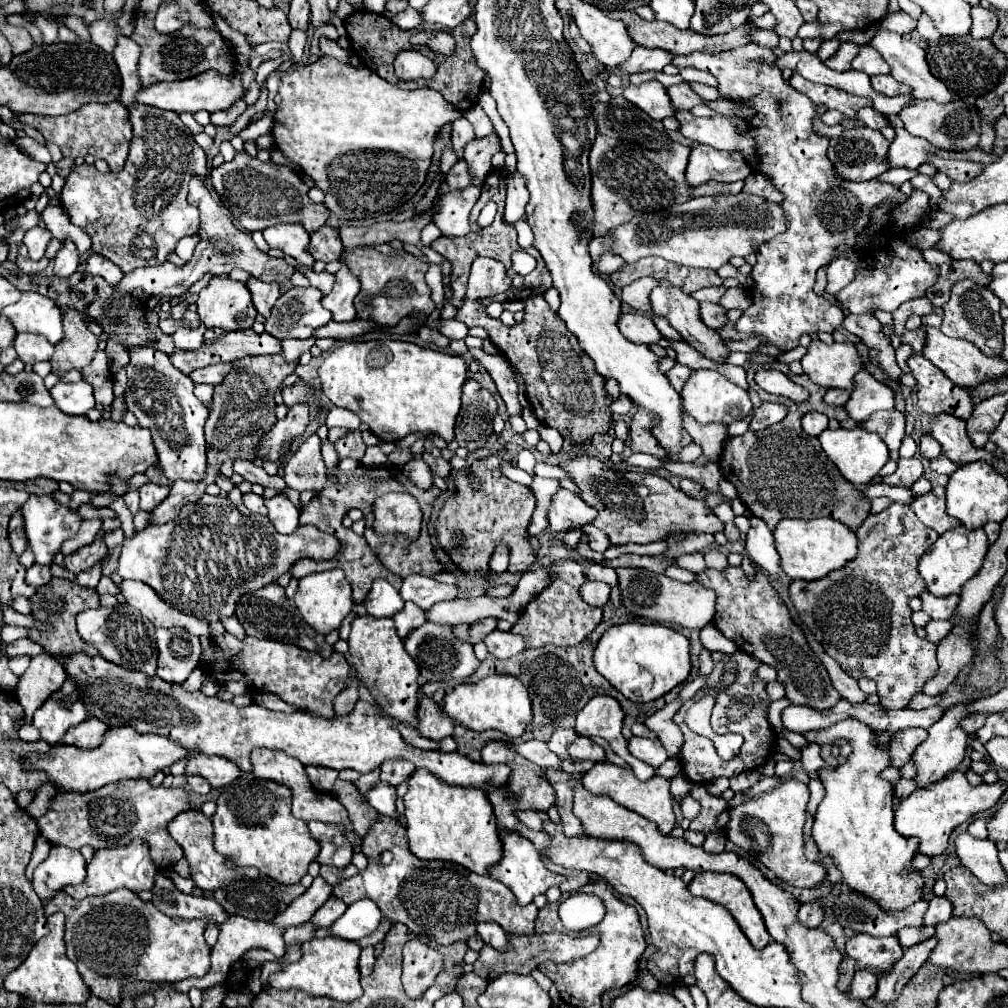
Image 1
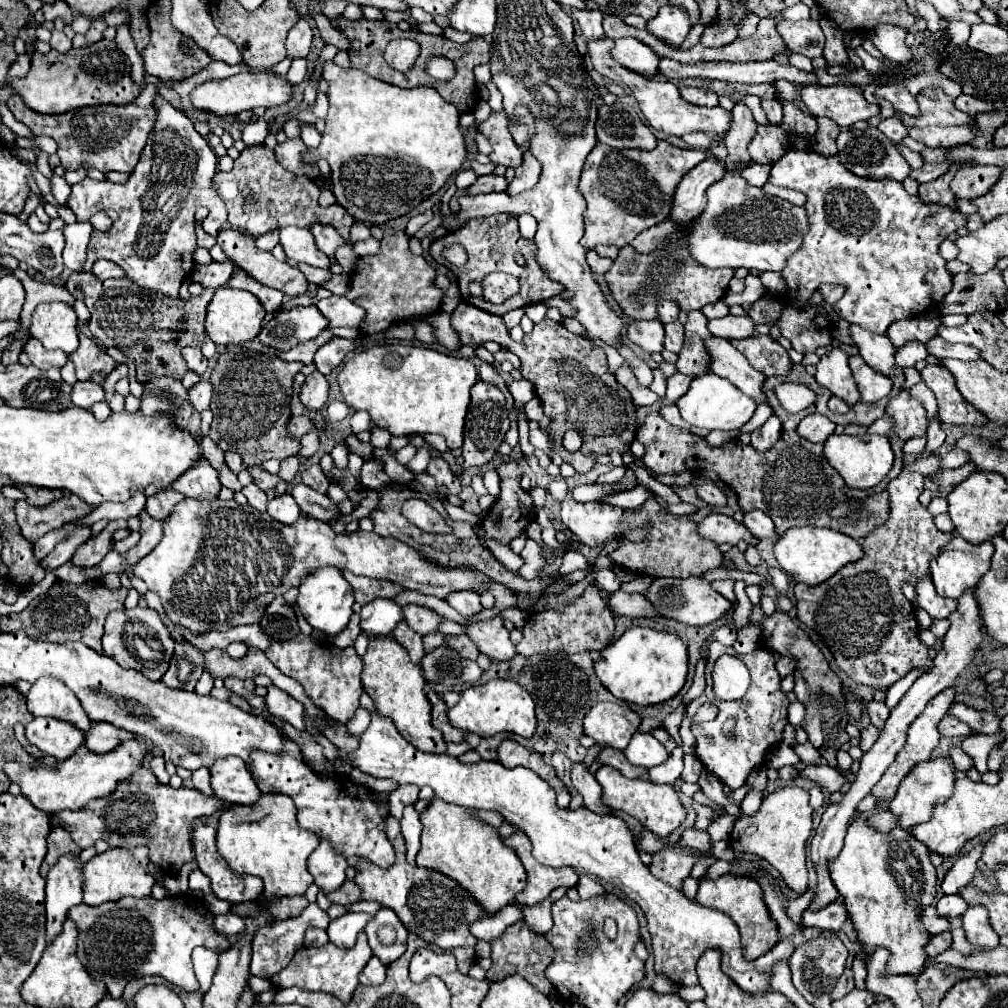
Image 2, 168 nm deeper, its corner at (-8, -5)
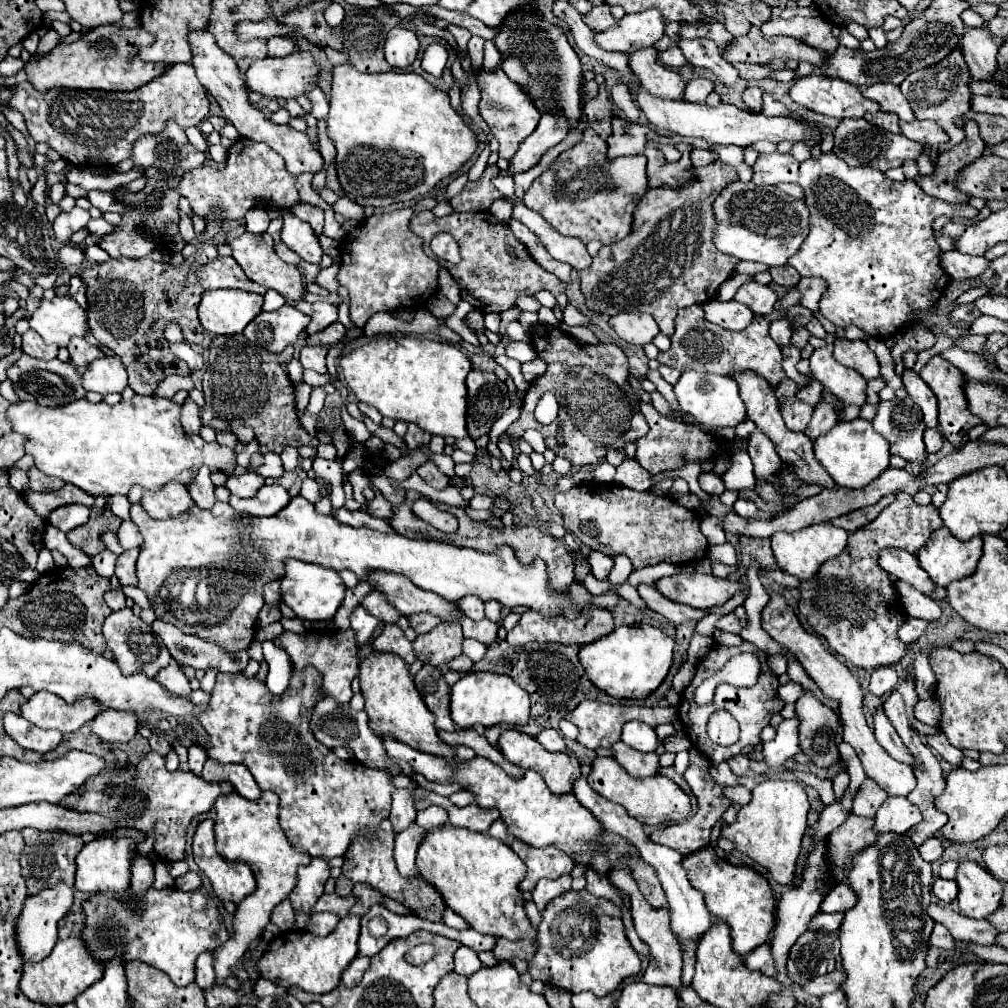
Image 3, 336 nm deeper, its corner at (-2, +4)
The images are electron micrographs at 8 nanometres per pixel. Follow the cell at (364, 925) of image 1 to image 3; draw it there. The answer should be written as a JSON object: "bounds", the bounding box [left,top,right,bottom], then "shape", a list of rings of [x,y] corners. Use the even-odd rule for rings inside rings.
{"bounds":[307,912,341,936],"shape":[[[313,912],[307,928],[309,928],[309,932],[313,932],[317,936],[327,936],[327,934],[333,932],[333,928],[337,928],[339,920],[341,918],[337,914],[333,914],[333,912],[319,912],[319,914]]]}

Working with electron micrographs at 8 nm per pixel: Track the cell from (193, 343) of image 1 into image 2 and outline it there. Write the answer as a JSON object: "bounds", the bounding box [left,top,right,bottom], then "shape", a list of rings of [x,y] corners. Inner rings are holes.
{"bounds":[181,347,207,375],"shape":[[[185,347],[185,349],[181,349],[181,357],[185,359],[185,363],[187,363],[187,367],[191,371],[195,371],[197,375],[203,375],[205,373],[207,359],[203,357],[201,349],[197,349],[197,347]]]}

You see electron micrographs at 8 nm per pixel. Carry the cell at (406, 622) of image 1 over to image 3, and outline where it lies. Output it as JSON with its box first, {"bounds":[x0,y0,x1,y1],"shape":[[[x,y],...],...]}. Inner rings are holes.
{"bounds":[371,624,415,664],"shape":[[[385,624],[383,630],[381,630],[381,634],[371,644],[371,648],[377,650],[377,652],[393,652],[393,654],[399,654],[407,664],[413,664],[415,662],[413,646],[405,638],[403,630],[397,624]]]}

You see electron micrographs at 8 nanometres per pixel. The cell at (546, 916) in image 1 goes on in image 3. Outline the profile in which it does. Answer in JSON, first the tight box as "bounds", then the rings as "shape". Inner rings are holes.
{"bounds":[529,890,641,998],"shape":[[[587,890],[565,892],[551,900],[541,912],[537,932],[539,948],[529,960],[529,974],[535,980],[557,986],[567,992],[589,990],[603,998],[625,978],[641,972],[641,960],[625,938],[621,908],[607,898],[597,898]]]}

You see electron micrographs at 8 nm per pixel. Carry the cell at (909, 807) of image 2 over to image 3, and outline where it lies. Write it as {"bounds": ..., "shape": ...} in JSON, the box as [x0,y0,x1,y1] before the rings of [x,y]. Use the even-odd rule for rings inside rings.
{"bounds":[875,796,921,834],"shape":[[[905,796],[887,798],[875,814],[877,832],[903,834],[917,822],[921,822],[921,810],[917,810],[917,806],[913,806]]]}

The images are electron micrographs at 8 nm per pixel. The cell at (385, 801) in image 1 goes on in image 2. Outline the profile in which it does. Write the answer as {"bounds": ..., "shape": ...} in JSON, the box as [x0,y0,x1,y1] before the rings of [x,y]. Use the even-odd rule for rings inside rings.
{"bounds":[401,807,423,865],"shape":[[[407,807],[407,811],[403,813],[403,819],[401,819],[401,831],[403,831],[405,843],[407,843],[407,861],[411,865],[415,865],[415,855],[421,849],[421,843],[419,843],[421,829],[423,829],[423,825],[419,821],[419,813],[415,811],[415,807]]]}

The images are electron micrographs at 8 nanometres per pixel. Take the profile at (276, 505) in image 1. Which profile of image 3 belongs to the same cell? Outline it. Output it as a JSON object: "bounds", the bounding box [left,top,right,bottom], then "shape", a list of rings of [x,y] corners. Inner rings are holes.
{"bounds":[229,484,291,516],"shape":[[[271,484],[271,486],[263,486],[253,498],[237,498],[237,496],[231,495],[229,504],[239,514],[271,516],[271,514],[281,512],[289,504],[289,500],[291,500],[291,496],[283,486]]]}

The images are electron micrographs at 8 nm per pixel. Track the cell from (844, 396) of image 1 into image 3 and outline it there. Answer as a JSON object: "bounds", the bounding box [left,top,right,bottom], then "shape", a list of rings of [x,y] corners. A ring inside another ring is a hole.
{"bounds":[805,400,839,440],"shape":[[[821,400],[821,402],[815,406],[815,414],[813,414],[813,418],[811,418],[809,428],[807,428],[805,434],[807,434],[811,440],[815,440],[817,436],[821,436],[821,434],[825,434],[827,430],[831,430],[831,428],[837,424],[837,420],[839,420],[839,416],[837,416],[835,406],[829,404],[829,402],[825,402],[825,400]]]}

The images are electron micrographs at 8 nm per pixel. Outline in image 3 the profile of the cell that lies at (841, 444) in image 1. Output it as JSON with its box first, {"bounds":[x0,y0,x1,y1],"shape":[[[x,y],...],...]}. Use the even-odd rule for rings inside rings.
{"bounds":[815,418,889,488],"shape":[[[857,418],[851,422],[839,422],[837,426],[833,426],[833,430],[817,438],[815,458],[825,466],[837,486],[863,488],[889,466],[889,442],[885,442],[885,438],[881,438],[873,430],[871,422]]]}

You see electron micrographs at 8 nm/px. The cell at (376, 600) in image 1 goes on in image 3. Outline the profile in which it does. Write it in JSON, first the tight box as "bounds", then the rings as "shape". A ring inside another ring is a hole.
{"bounds":[351,606,381,648],"shape":[[[357,606],[353,610],[353,614],[351,614],[351,628],[355,630],[355,638],[359,642],[359,648],[363,648],[371,640],[373,632],[377,630],[379,624],[381,624],[381,620],[373,618],[363,606]]]}

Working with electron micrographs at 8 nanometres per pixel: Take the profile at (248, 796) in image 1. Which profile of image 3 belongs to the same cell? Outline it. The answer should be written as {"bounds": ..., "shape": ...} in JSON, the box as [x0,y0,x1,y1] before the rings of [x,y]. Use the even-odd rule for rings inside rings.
{"bounds":[213,792,311,986],"shape":[[[237,792],[219,796],[215,802],[215,840],[217,852],[231,862],[245,862],[251,866],[257,890],[239,902],[233,914],[233,934],[213,952],[215,986],[225,986],[225,980],[233,976],[233,968],[243,960],[245,952],[255,944],[271,916],[271,910],[285,900],[297,886],[297,868],[309,864],[311,856],[299,852],[279,826],[279,796],[275,792],[263,792],[259,800],[245,800]]]}

